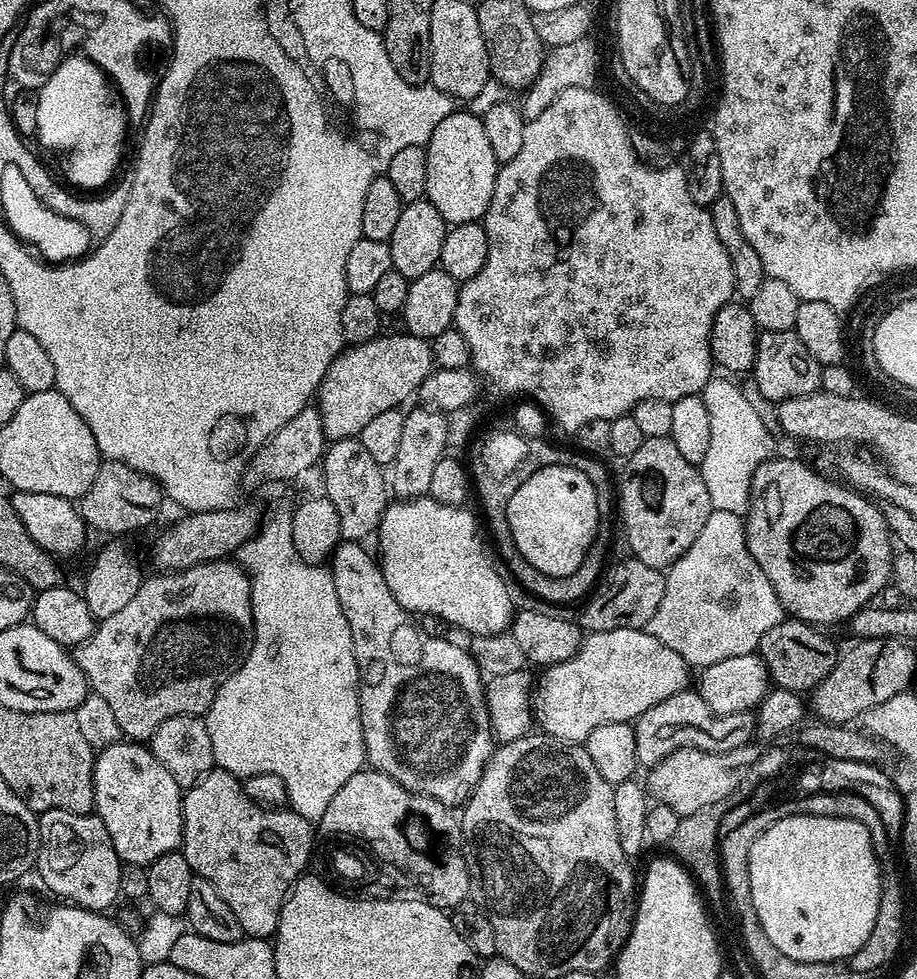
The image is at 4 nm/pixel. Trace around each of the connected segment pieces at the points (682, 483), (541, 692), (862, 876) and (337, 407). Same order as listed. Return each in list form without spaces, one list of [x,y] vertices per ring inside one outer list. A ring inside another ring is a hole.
[[[663,436],[662,438],[645,438],[642,442],[642,447],[637,450],[633,456],[623,461],[624,473],[618,476],[618,520],[624,523],[624,536],[628,539],[628,548],[631,555],[638,562],[646,562],[646,566],[651,568],[659,568],[667,570],[671,568],[673,562],[682,554],[686,554],[686,550],[690,550],[690,546],[694,543],[694,538],[698,538],[699,532],[702,531],[702,526],[706,526],[706,518],[710,518],[713,512],[713,506],[710,502],[710,494],[706,491],[706,482],[702,482],[700,477],[699,467],[690,462],[686,462],[686,458],[682,458],[682,454],[678,451],[678,446],[674,446],[671,438]]]
[[[627,628],[626,630],[602,630],[587,633],[581,639],[580,649],[574,658],[566,658],[566,662],[549,664],[534,684],[532,710],[534,724],[543,735],[554,740],[562,740],[565,744],[583,745],[588,739],[590,730],[598,730],[598,726],[607,724],[627,724],[634,722],[650,706],[658,706],[658,702],[666,702],[674,694],[685,691],[689,687],[689,664],[670,646],[662,646],[658,638],[654,638],[643,628]]]
[[[798,814],[774,822],[754,842],[748,851],[750,898],[757,910],[762,930],[782,954],[802,962],[847,961],[860,947],[878,918],[882,864],[872,844],[870,830],[862,822],[850,818],[826,818]]]
[[[401,330],[394,336],[376,336],[365,344],[353,344],[330,362],[330,370],[326,370],[326,378],[322,378],[318,393],[318,407],[324,435],[329,441],[351,440],[359,437],[360,431],[378,415],[391,408],[400,408],[408,399],[415,397],[420,391],[422,382],[434,370],[431,343],[417,336],[409,336]]]

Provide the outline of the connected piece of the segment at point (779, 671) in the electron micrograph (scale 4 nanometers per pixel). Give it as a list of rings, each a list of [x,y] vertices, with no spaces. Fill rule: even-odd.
[[[785,618],[762,634],[762,642],[758,654],[768,671],[769,681],[777,688],[785,688],[801,694],[811,693],[812,689],[834,670],[838,659],[836,644],[827,636],[827,631],[811,624],[803,624],[800,620]]]

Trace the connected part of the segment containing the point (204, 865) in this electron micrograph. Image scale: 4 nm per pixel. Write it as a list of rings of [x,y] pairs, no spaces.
[[[213,767],[183,793],[182,851],[193,873],[210,882],[230,906],[245,937],[272,938],[292,885],[305,875],[312,856],[313,821],[291,810],[263,808],[246,798],[243,783],[225,768]]]

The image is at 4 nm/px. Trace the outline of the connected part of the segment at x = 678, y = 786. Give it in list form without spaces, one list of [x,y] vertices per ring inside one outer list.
[[[752,746],[735,748],[729,752],[702,752],[697,748],[679,748],[662,762],[647,769],[647,791],[653,801],[670,806],[679,816],[694,814],[704,806],[726,799],[742,781],[745,768],[756,759],[757,749]]]

